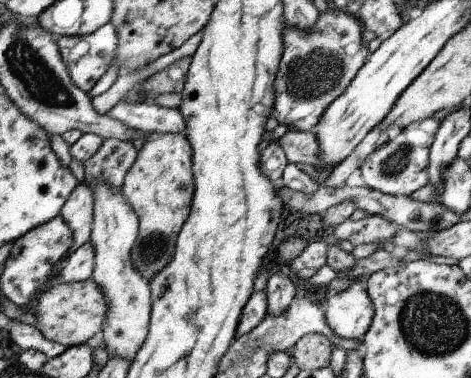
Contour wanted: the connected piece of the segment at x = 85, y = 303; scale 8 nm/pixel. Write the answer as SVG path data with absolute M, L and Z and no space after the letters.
M90 278L81 282L54 283L37 297L31 312L36 321L33 326L40 331L44 339L68 348L83 344L94 333L101 331L105 318L105 301L98 286L94 285Z

